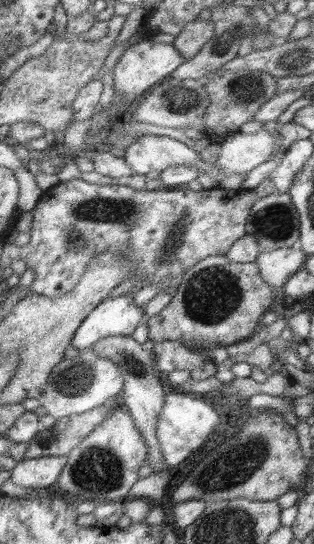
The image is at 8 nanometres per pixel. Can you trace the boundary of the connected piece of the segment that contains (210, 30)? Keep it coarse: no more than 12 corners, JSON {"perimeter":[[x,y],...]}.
{"perimeter":[[195,18],[170,42],[185,61],[214,36],[214,23]]}

